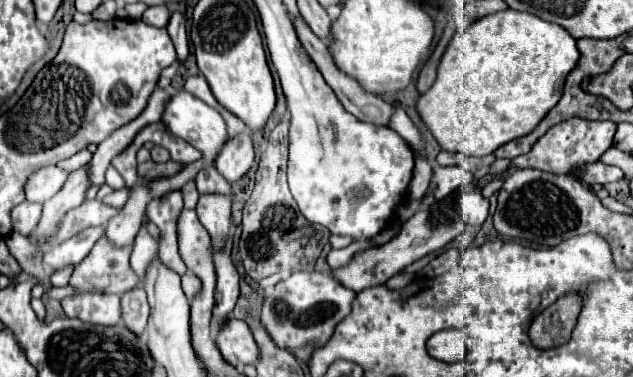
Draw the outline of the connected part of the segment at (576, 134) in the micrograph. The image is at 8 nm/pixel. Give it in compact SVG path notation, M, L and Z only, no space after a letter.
M571 119L563 121L555 127L551 127L535 145L529 153L519 155L513 159L513 165L517 169L533 167L541 171L551 171L551 173L569 173L571 169L583 165L583 163L593 163L597 161L611 145L613 145L613 135L615 135L617 125L613 121L583 121L583 119Z

